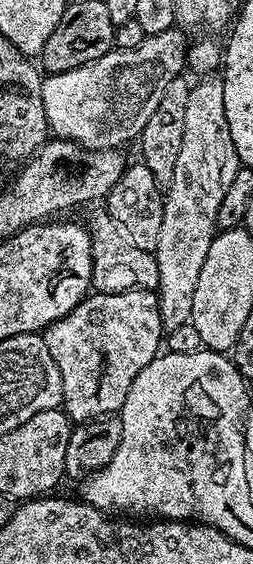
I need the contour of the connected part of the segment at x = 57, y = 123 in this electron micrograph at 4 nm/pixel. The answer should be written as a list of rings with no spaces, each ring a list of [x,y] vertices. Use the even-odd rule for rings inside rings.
[[[173,27],[153,37],[145,36],[144,41],[138,43],[138,47],[113,47],[109,53],[102,55],[102,59],[94,59],[94,63],[83,65],[74,71],[47,74],[41,80],[40,86],[42,107],[46,111],[49,130],[57,138],[73,141],[81,149],[117,149],[124,147],[127,141],[135,142],[146,127],[146,119],[154,115],[163,93],[166,92],[166,86],[185,72],[189,44],[185,30]]]

